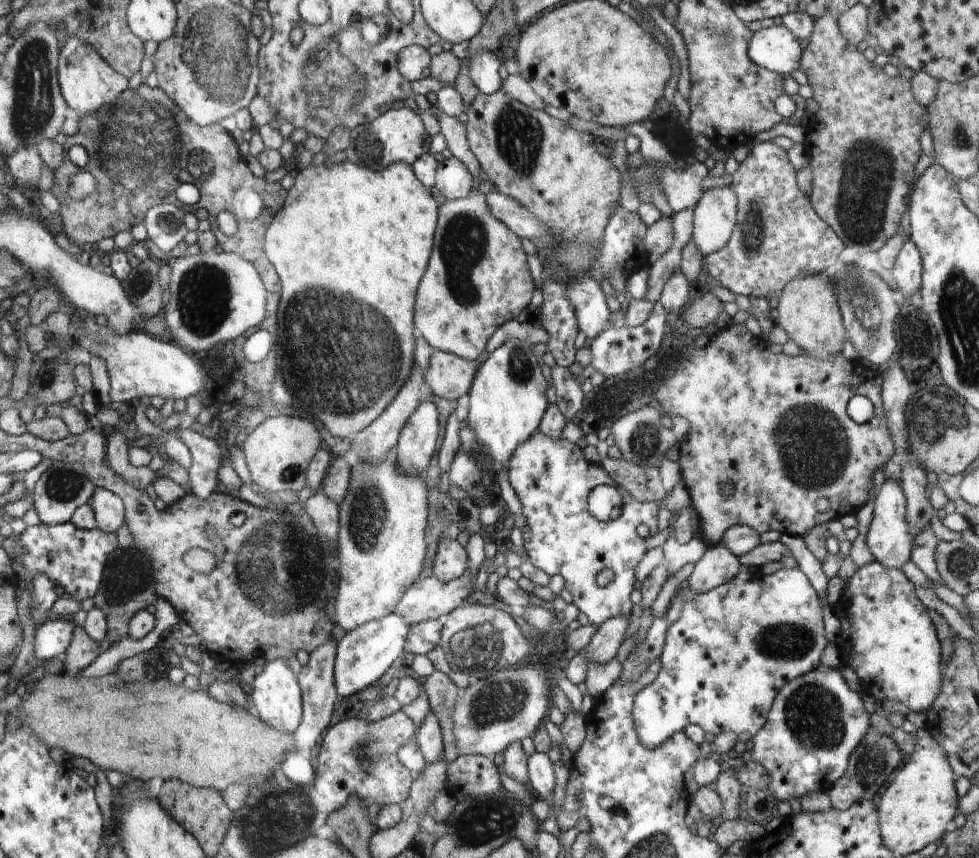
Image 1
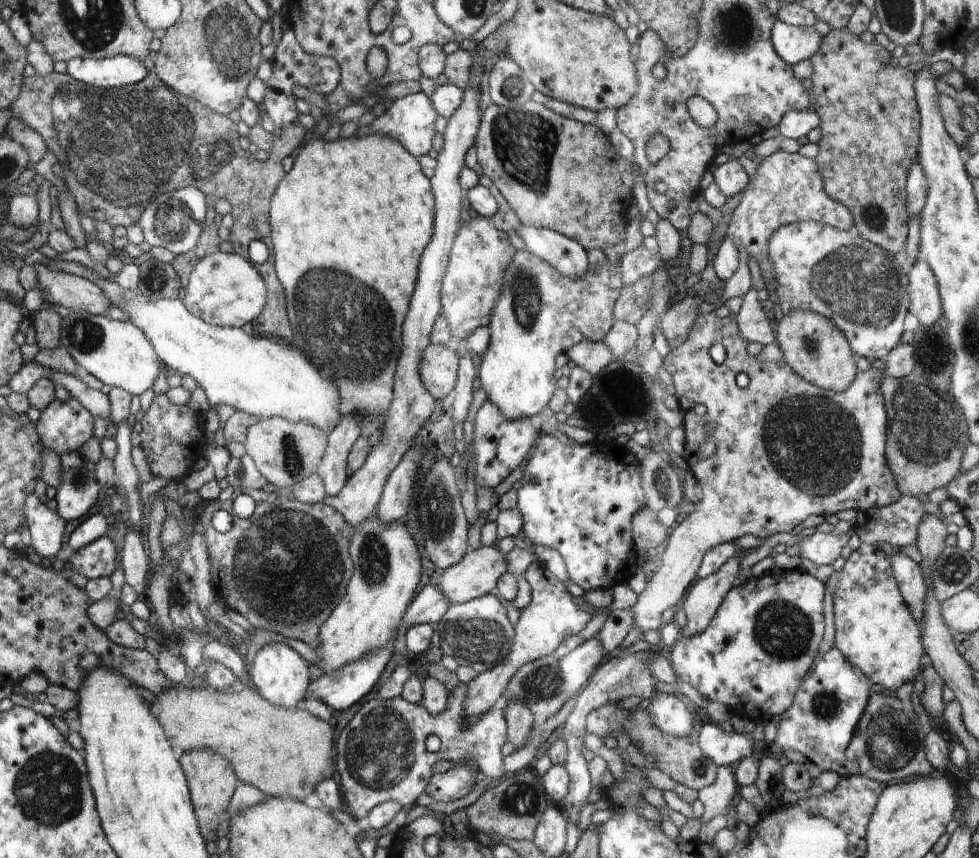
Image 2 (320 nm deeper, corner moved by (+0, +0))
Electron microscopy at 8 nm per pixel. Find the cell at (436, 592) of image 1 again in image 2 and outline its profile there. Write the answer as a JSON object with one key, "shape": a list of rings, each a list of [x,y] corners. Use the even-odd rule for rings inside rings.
{"shape":[[[481,546],[477,550],[471,551],[469,555],[456,564],[444,570],[438,581],[435,581],[438,592],[448,600],[449,605],[466,603],[474,598],[489,594],[491,590],[497,588],[500,579],[507,572],[505,554],[496,546]]]}

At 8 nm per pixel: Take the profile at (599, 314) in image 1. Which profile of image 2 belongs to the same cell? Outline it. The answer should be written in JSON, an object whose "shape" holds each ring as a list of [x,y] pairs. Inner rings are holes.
{"shape":[[[525,226],[519,232],[526,248],[534,256],[548,262],[562,276],[582,278],[589,268],[587,251],[576,240],[548,228]]]}

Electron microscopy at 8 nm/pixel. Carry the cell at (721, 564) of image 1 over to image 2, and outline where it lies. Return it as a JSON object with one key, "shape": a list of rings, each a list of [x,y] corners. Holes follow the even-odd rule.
{"shape":[[[742,555],[730,558],[720,566],[714,574],[698,580],[690,592],[686,592],[686,600],[681,605],[686,612],[688,622],[681,628],[679,637],[692,638],[706,630],[708,622],[716,615],[726,594],[736,586],[740,572]]]}

